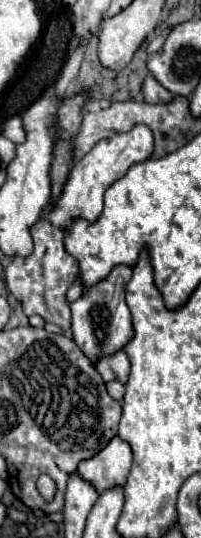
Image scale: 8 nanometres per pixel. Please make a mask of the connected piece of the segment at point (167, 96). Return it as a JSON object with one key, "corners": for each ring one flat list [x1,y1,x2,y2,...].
{"corners":[[146,77,144,85,142,85,142,93,144,93,144,101,150,105,170,103,174,99,174,95,168,89,164,89,154,77]]}

